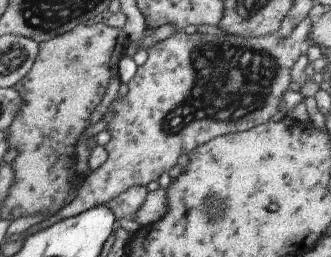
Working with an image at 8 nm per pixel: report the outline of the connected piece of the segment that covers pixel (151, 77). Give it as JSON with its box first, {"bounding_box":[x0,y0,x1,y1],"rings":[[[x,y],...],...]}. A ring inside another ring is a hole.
{"bounding_box":[26,16,313,236],"rings":[[[306,16],[284,39],[276,33],[263,37],[241,37],[222,31],[216,35],[198,31],[188,35],[180,31],[149,48],[147,61],[137,68],[134,78],[128,83],[126,96],[114,99],[109,106],[107,113],[112,119],[105,130],[111,137],[108,144],[103,146],[108,153],[107,160],[84,179],[82,187],[66,206],[50,219],[27,229],[26,236],[59,220],[106,204],[132,185],[147,186],[152,180],[158,181],[160,174],[168,173],[182,154],[190,154],[196,147],[217,136],[247,131],[267,123],[280,110],[278,102],[283,99],[282,94],[292,80],[290,69],[307,47],[313,22],[312,18]]]}

